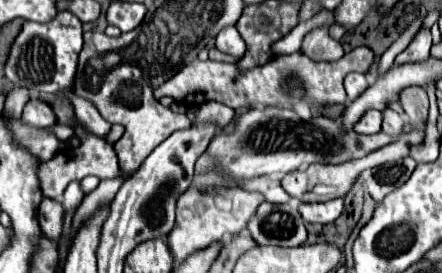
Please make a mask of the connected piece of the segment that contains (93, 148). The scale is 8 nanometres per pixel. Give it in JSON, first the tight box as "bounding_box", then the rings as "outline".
{"bounding_box":[40,124,120,200],"outline":[[[76,124],[76,136],[82,140],[80,148],[76,150],[62,150],[58,152],[50,162],[44,162],[44,166],[40,166],[40,188],[44,190],[44,196],[48,198],[54,198],[54,200],[60,200],[62,198],[62,192],[64,188],[72,182],[72,180],[82,180],[84,176],[92,174],[92,176],[98,176],[100,180],[106,180],[106,178],[120,178],[120,166],[118,166],[118,156],[112,148],[110,142],[102,140],[102,138],[96,138],[94,134],[86,132],[80,124]]]}

